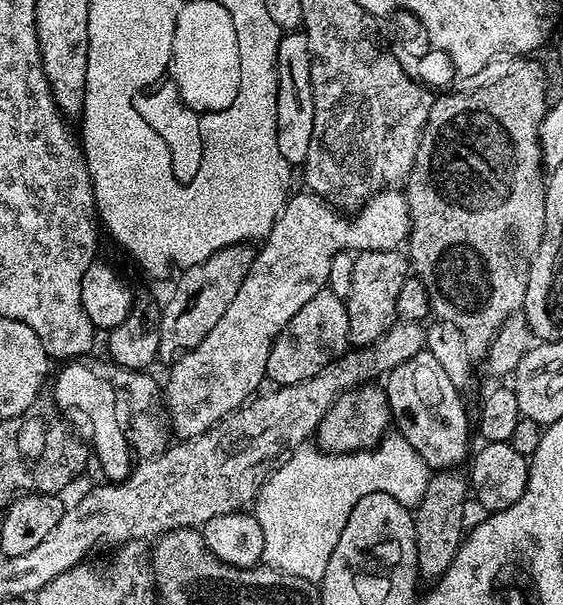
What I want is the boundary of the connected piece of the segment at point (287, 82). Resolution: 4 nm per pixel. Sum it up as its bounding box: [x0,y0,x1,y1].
[277,31,315,167]

